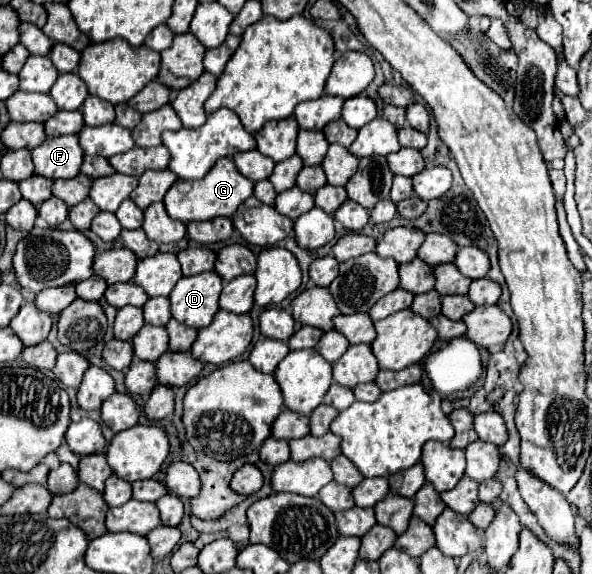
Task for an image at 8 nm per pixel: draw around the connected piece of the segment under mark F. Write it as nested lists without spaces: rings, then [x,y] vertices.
[[[48,136],[32,150],[36,174],[46,178],[74,178],[80,172],[84,152],[78,136]]]

